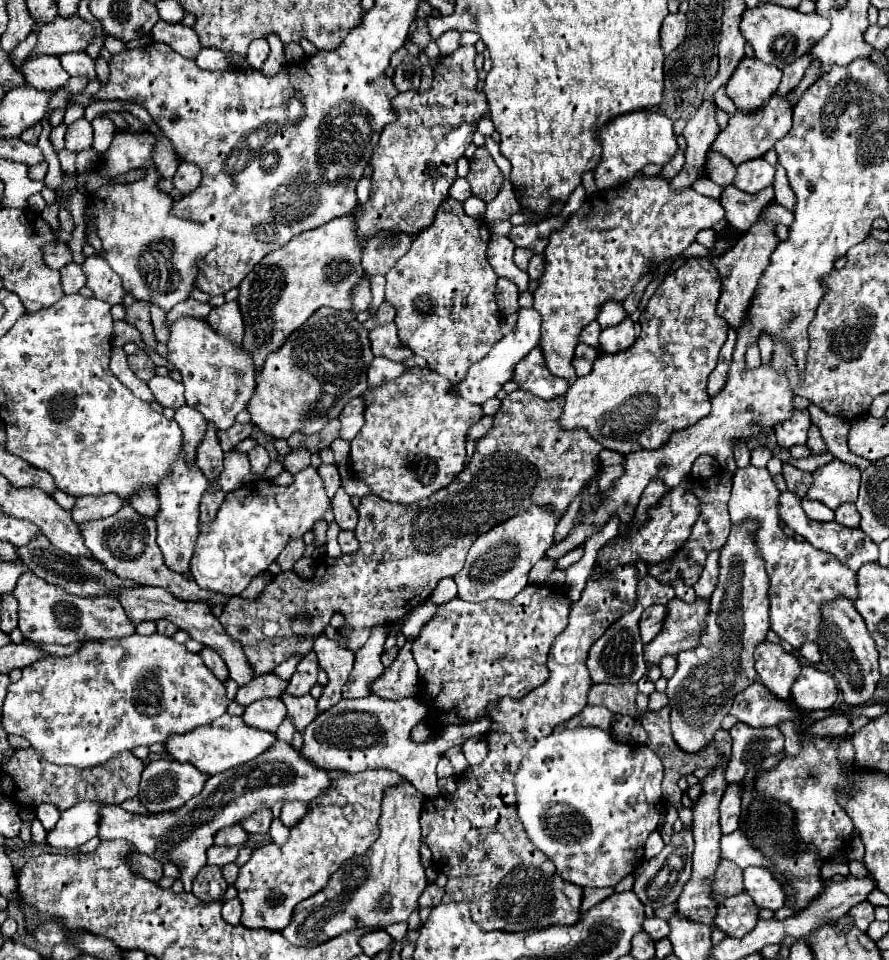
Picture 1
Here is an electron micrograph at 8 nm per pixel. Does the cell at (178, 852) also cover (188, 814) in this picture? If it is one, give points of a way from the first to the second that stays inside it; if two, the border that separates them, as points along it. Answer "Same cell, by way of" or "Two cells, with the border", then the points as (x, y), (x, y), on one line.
Same cell, by way of (177, 833)

